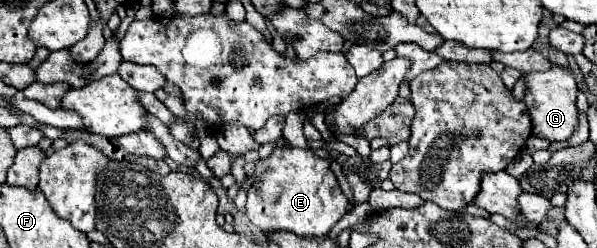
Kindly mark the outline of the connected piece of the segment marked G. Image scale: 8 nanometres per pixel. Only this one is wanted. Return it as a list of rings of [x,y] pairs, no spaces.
[[[553,65],[541,73],[527,73],[527,95],[525,103],[529,107],[533,119],[533,133],[547,141],[567,141],[577,125],[579,125],[579,109],[577,109],[577,85],[573,73],[567,69]]]

